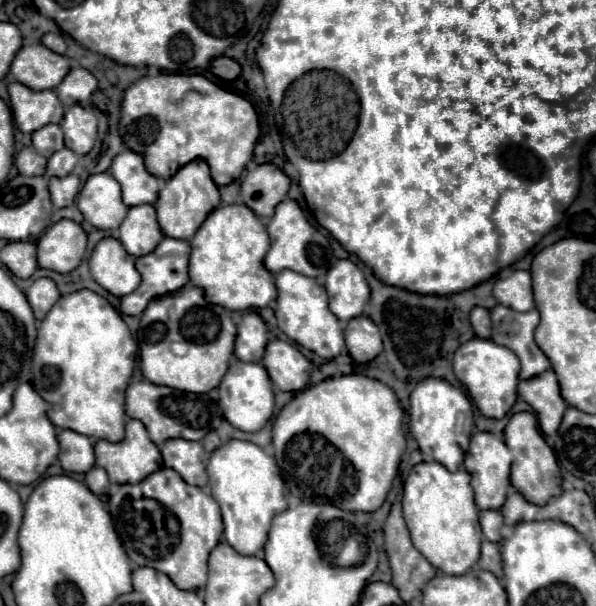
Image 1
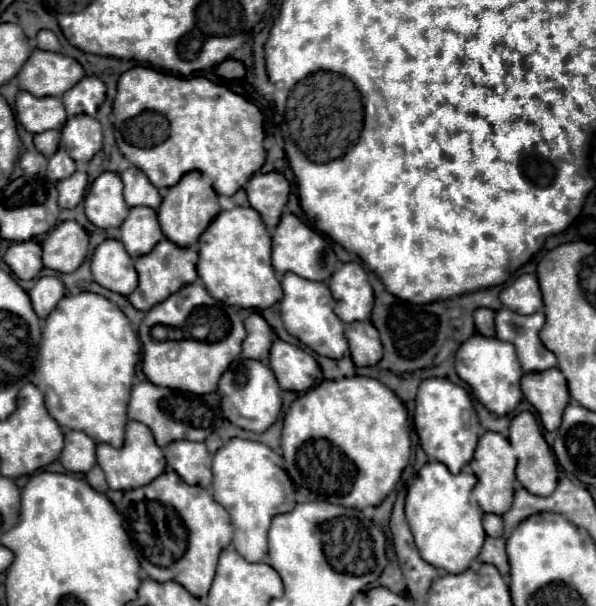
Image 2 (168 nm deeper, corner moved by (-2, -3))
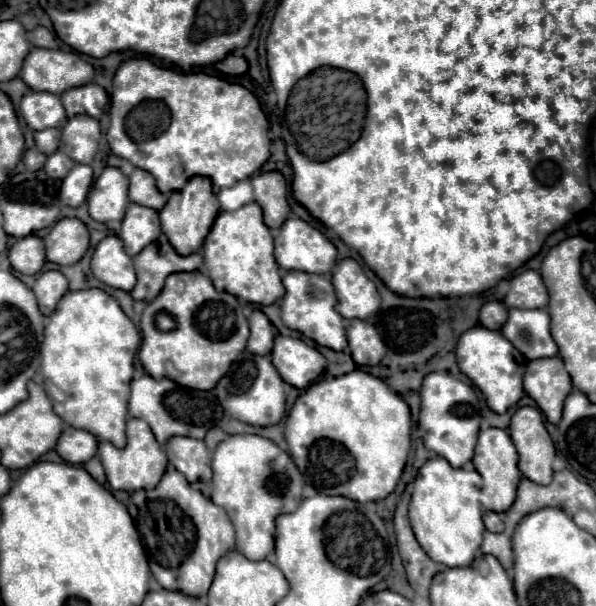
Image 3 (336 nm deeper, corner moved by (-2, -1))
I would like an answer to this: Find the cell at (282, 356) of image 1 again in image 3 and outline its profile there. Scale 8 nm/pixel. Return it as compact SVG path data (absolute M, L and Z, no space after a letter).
M276 336L272 364L286 384L300 390L318 380L326 368L326 360L316 348L290 336Z

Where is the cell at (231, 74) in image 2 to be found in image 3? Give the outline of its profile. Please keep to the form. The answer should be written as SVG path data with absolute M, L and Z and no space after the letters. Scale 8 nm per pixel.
M230 54L230 56L226 56L226 60L220 60L216 64L216 70L222 72L222 74L228 74L228 76L240 76L240 74L246 74L248 62L242 56Z

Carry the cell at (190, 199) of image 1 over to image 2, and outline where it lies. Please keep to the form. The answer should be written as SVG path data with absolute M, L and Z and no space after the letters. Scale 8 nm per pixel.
M190 172L190 174L182 176L178 186L172 186L168 190L166 198L162 200L162 206L158 208L158 220L160 220L162 232L166 234L166 238L170 242L174 242L176 246L186 248L186 246L194 246L198 242L200 234L218 216L218 212L220 212L218 194L214 192L210 178L206 178L204 174L198 174L198 172Z

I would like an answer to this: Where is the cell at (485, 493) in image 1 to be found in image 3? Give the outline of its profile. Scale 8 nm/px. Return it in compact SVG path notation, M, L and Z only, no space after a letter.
M500 428L482 430L480 436L478 436L478 444L476 444L472 464L478 470L478 474L482 476L480 504L484 506L484 510L506 512L512 506L514 498L516 498L516 488L518 488L518 482L520 482L518 454L516 454L516 448L514 448L508 432L500 430Z

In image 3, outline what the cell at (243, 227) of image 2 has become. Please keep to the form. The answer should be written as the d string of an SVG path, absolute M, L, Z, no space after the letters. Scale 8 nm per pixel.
M250 202L234 212L222 210L204 240L204 262L208 276L218 292L228 292L236 298L254 304L272 304L284 296L278 264L274 260L272 234L262 220L262 208Z

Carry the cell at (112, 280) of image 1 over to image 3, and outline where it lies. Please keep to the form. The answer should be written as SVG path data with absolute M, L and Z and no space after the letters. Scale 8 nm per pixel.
M106 236L92 254L92 274L112 286L130 292L136 284L132 258L126 256L126 250L122 248L122 240L118 236Z

